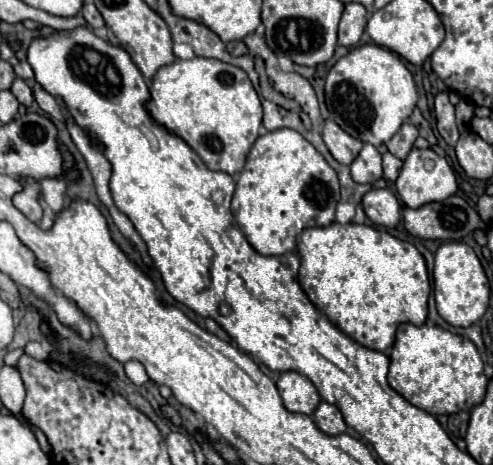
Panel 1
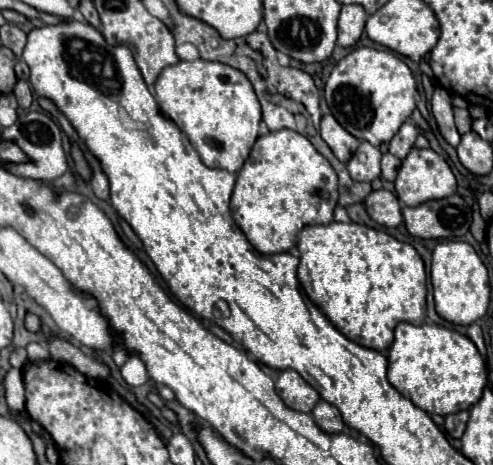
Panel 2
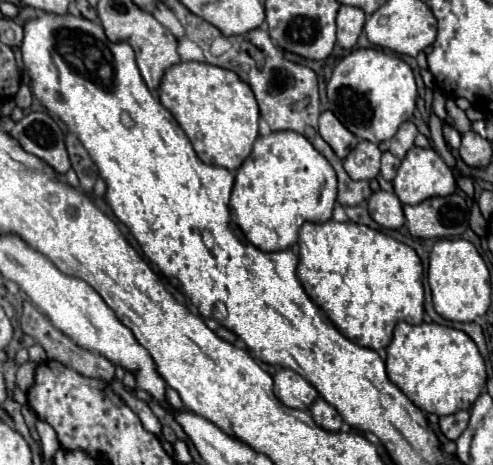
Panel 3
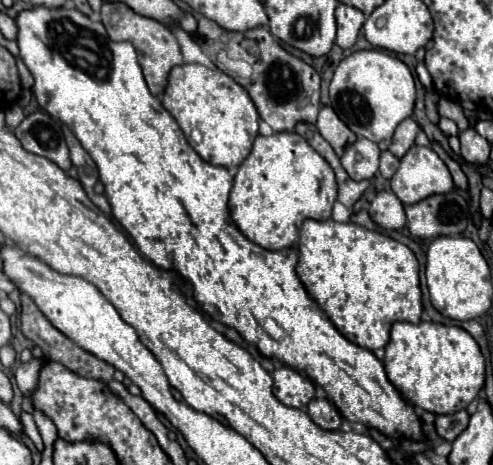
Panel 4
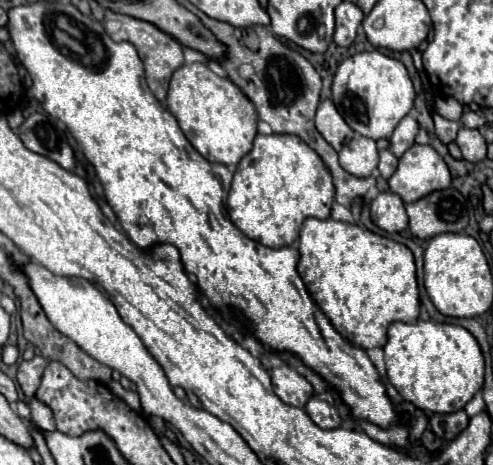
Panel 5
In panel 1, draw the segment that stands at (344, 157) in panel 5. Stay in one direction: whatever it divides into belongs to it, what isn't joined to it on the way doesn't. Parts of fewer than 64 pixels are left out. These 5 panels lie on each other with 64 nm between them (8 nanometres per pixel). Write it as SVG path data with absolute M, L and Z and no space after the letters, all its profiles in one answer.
M364 144L356 160L350 164L354 182L360 184L374 184L378 178L382 178L382 156L372 144Z

